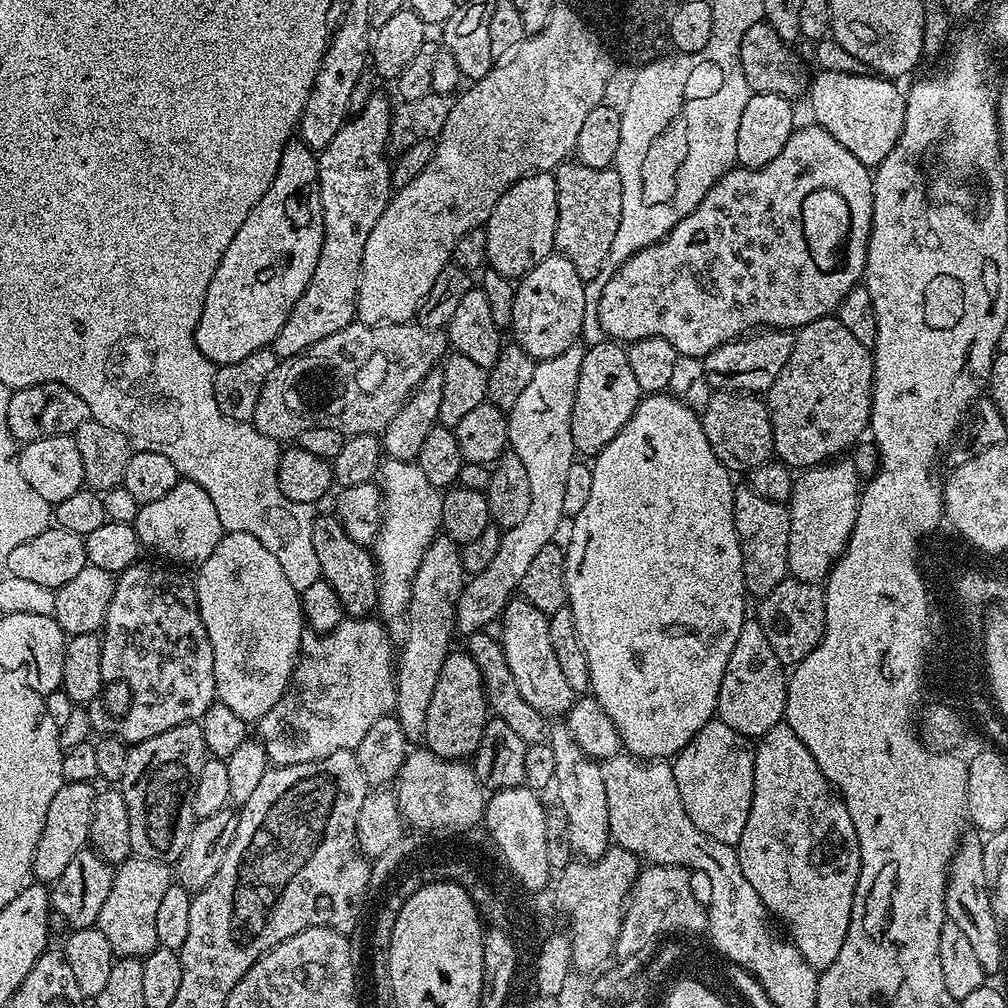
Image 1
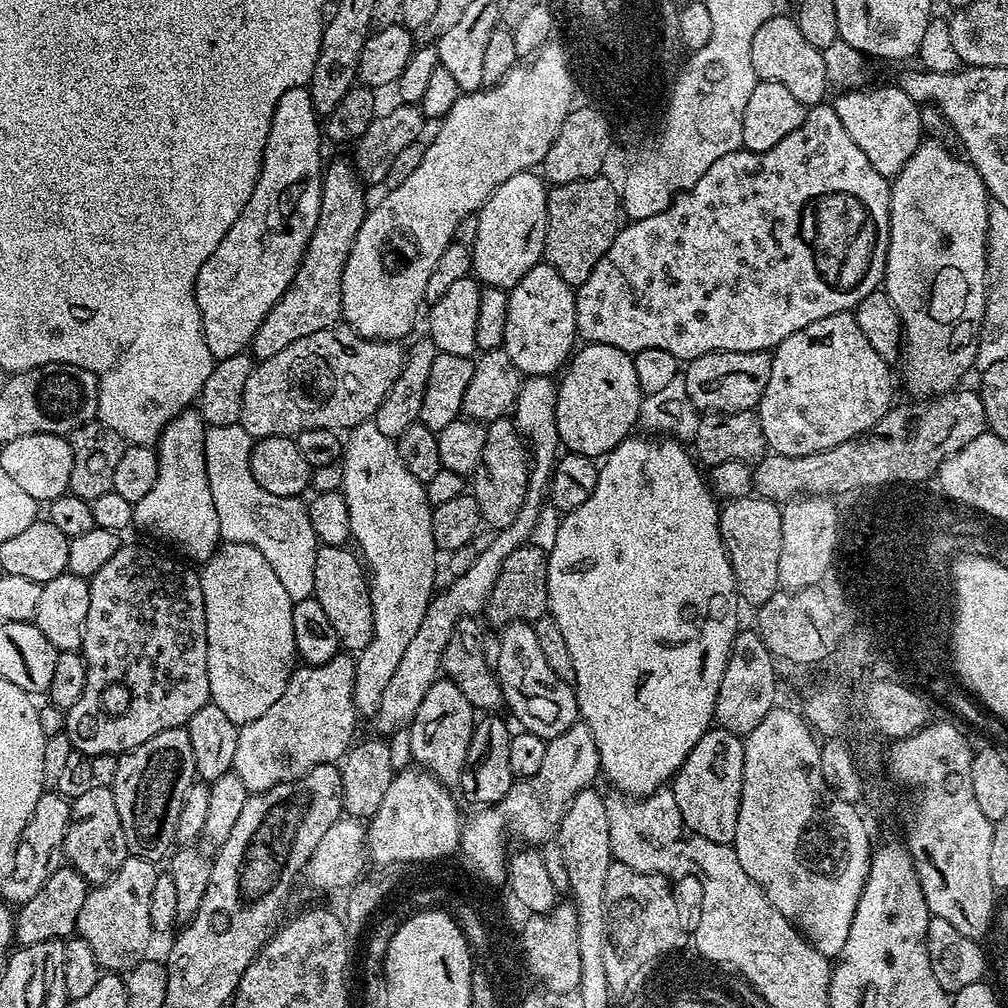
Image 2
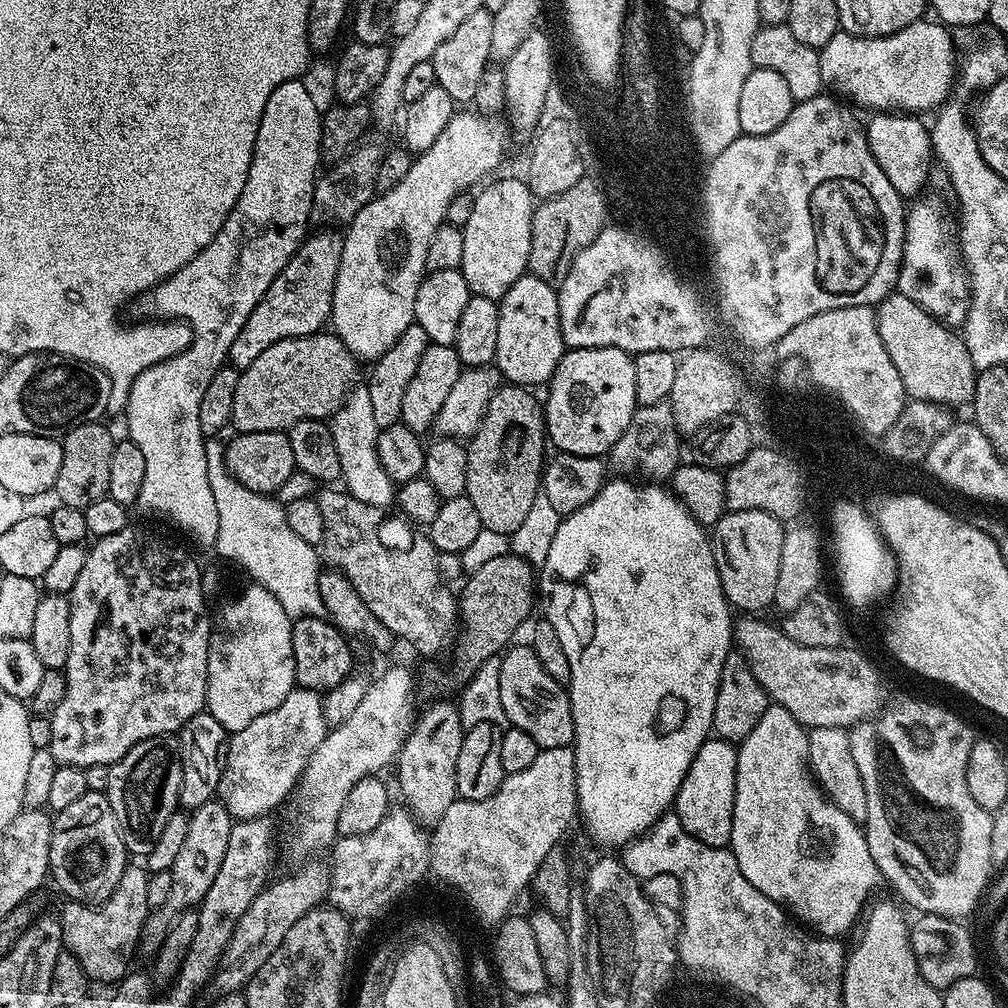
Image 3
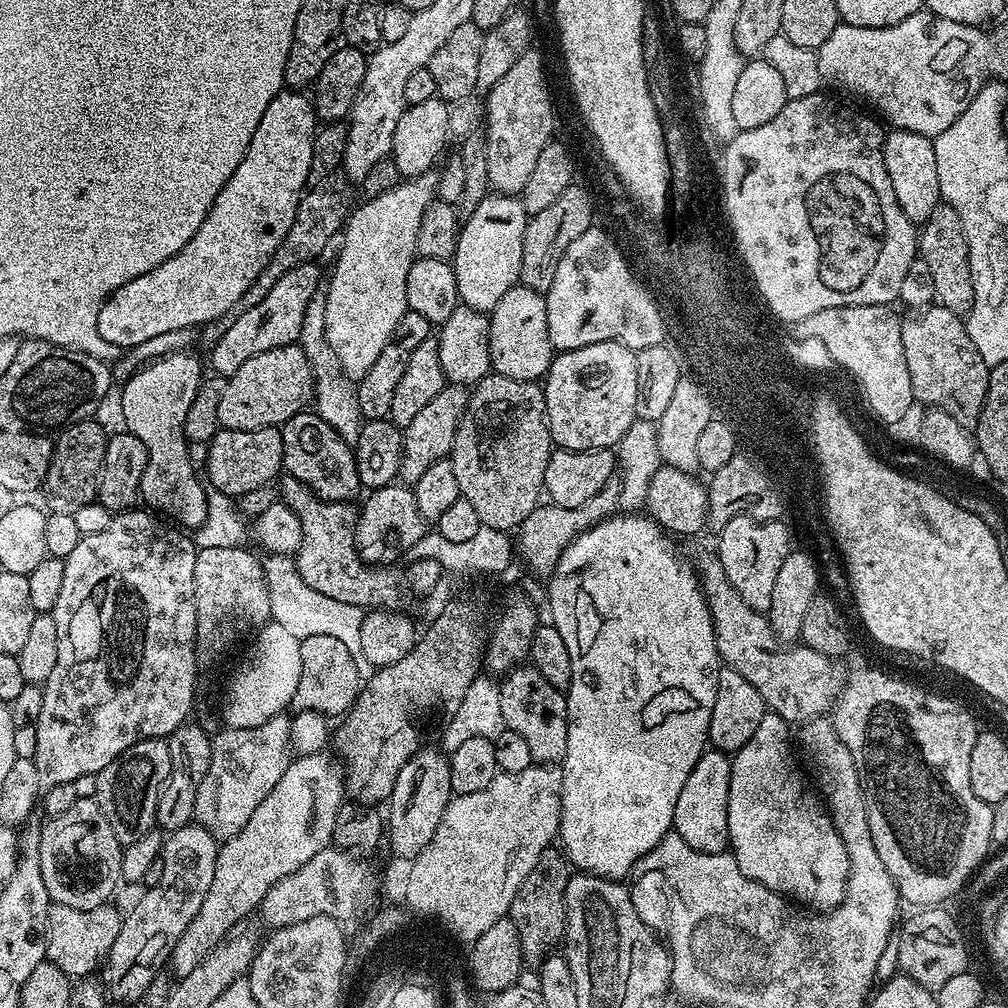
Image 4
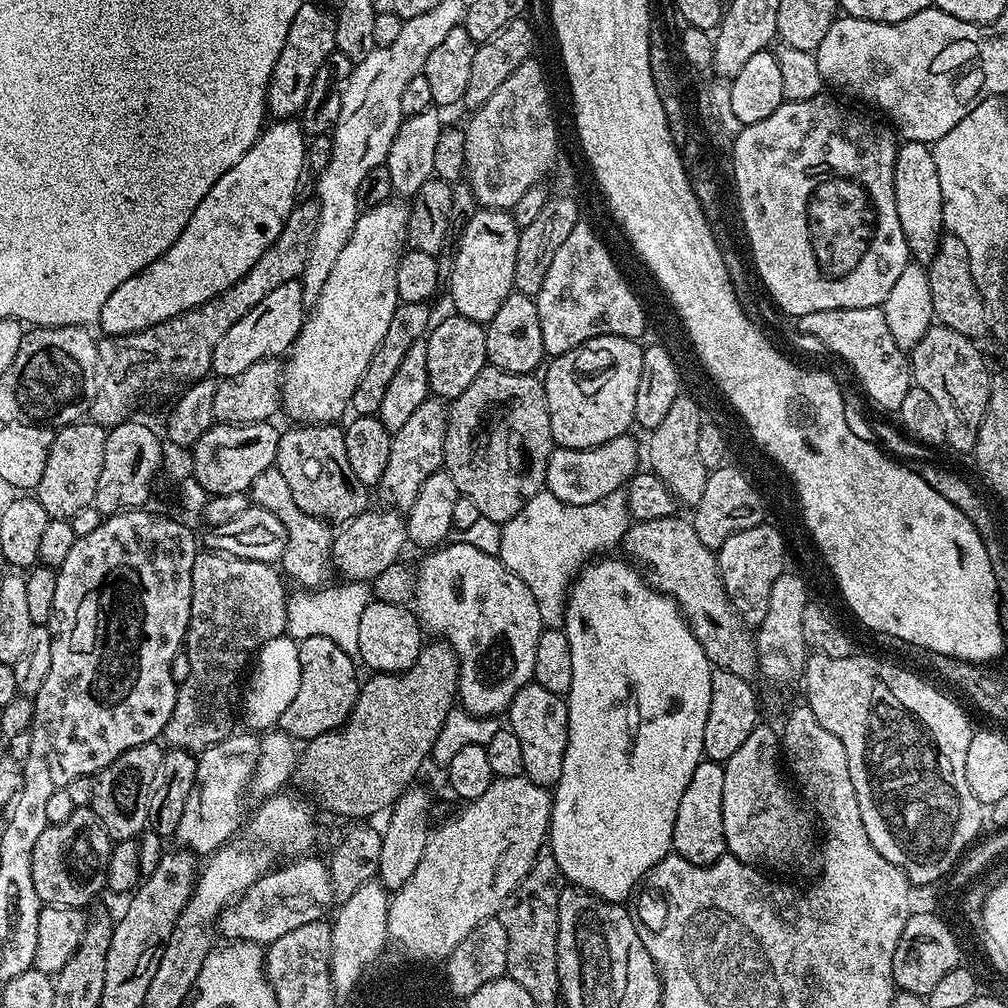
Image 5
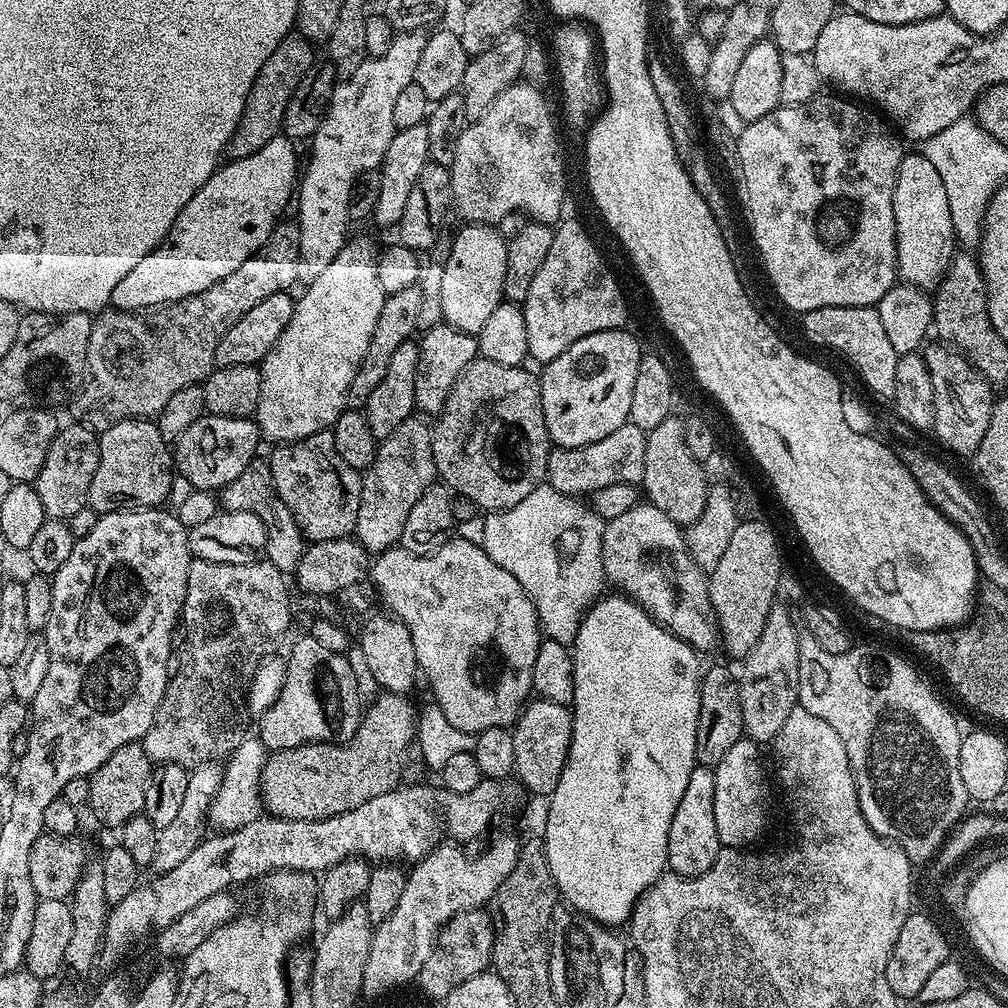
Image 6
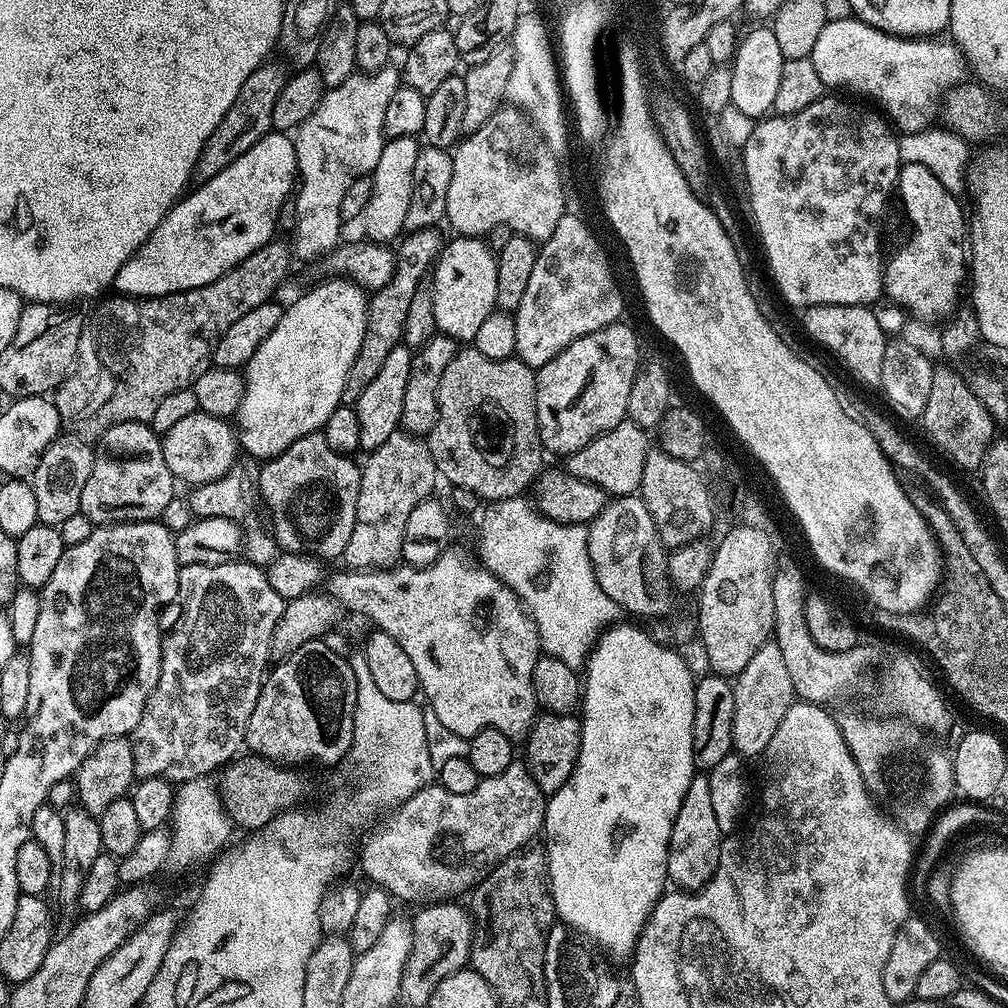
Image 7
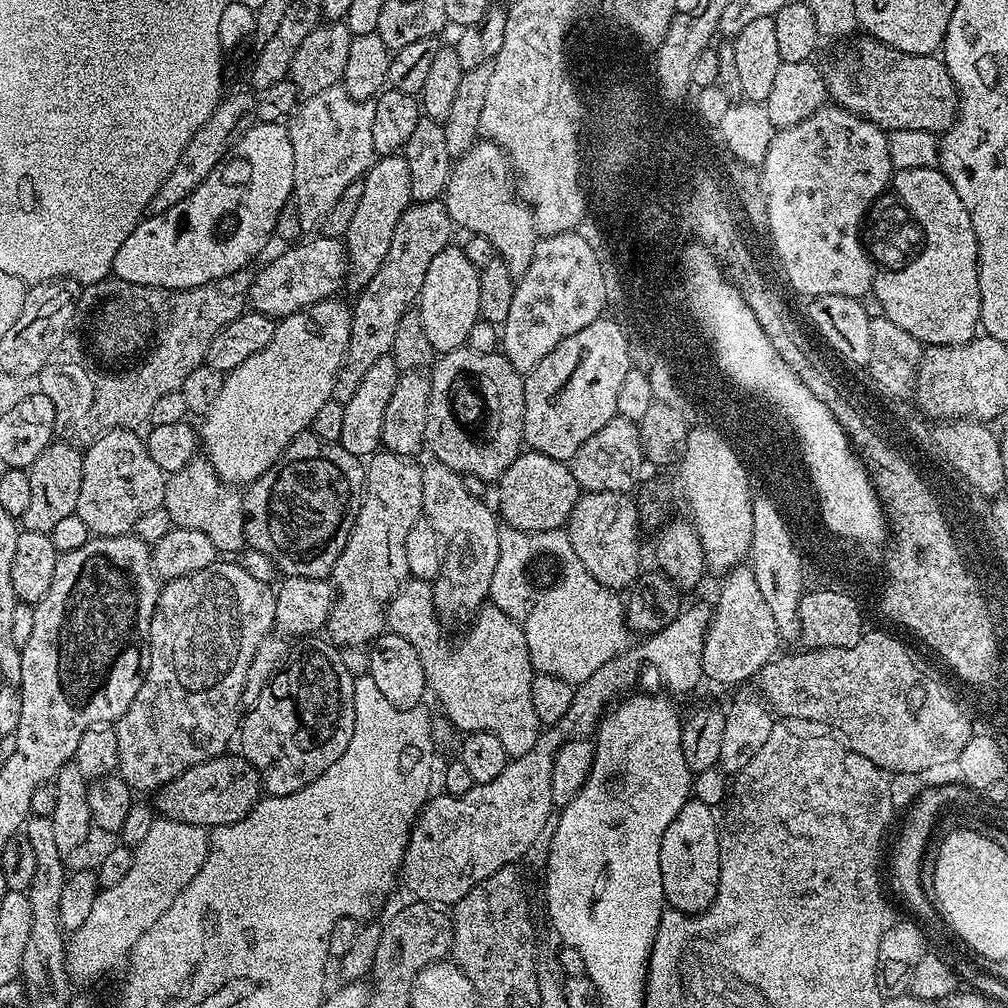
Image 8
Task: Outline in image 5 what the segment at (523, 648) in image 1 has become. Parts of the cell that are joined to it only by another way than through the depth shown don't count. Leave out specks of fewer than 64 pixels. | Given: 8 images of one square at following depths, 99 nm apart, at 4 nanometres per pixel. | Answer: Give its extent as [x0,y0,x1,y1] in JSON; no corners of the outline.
[506,682,568,786]

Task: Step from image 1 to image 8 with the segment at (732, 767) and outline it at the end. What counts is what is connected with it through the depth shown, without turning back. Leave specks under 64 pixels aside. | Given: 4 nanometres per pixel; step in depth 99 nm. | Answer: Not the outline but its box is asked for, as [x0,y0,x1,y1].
[660,798,720,914]

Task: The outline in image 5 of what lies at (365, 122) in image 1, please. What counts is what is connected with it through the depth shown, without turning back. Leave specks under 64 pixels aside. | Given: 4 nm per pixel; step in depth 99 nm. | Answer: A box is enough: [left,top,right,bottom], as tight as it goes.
[211,279,305,379]

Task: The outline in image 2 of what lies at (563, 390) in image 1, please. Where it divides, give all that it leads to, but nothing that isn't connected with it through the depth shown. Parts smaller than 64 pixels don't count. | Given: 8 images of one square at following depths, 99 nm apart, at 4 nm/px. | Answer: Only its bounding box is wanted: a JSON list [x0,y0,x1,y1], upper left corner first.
[378,376,561,734]

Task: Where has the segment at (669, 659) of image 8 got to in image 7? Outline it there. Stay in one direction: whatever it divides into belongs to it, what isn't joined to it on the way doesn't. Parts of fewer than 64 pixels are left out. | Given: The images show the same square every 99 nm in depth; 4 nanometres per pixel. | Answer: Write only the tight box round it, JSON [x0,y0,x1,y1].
[362,762,546,906]

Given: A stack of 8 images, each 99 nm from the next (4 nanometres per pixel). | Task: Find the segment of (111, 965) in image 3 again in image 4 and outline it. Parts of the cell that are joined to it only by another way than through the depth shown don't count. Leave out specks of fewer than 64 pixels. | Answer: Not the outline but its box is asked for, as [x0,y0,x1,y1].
[47,904,122,978]

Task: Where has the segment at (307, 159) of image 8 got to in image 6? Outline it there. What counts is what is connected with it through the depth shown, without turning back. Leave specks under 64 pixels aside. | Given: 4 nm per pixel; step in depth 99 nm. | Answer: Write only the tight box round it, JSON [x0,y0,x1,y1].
[297,31,428,286]

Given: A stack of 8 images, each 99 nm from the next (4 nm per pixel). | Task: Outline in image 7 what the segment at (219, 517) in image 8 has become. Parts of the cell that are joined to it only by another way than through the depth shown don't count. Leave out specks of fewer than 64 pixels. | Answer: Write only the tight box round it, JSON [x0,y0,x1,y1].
[187,462,278,566]

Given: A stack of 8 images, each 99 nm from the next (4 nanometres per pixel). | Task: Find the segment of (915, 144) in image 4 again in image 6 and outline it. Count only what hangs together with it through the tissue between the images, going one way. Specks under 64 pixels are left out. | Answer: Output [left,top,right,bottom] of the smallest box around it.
[892,154,958,289]

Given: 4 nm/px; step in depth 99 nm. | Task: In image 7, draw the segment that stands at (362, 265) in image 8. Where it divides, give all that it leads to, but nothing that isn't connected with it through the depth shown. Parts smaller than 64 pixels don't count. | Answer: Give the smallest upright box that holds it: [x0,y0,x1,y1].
[362,136,421,245]

